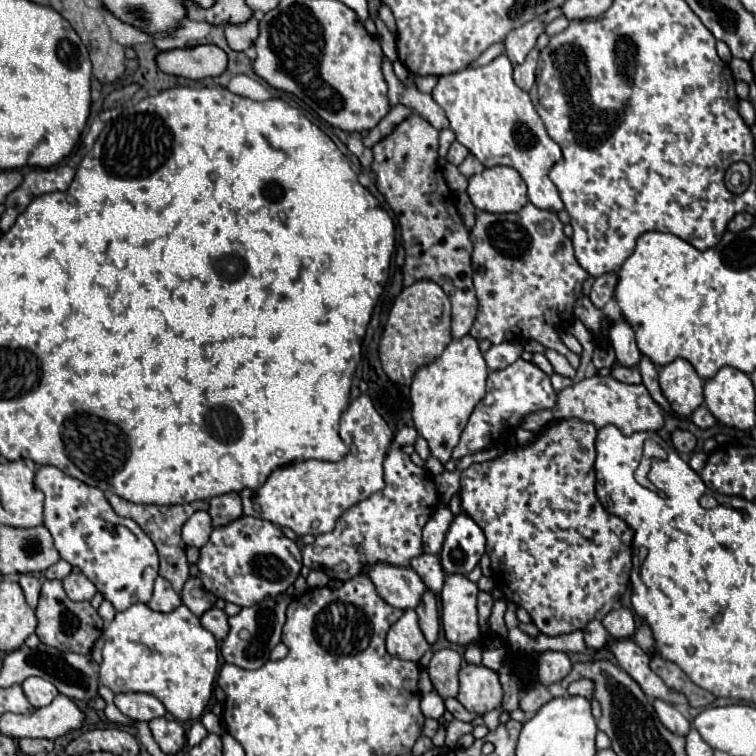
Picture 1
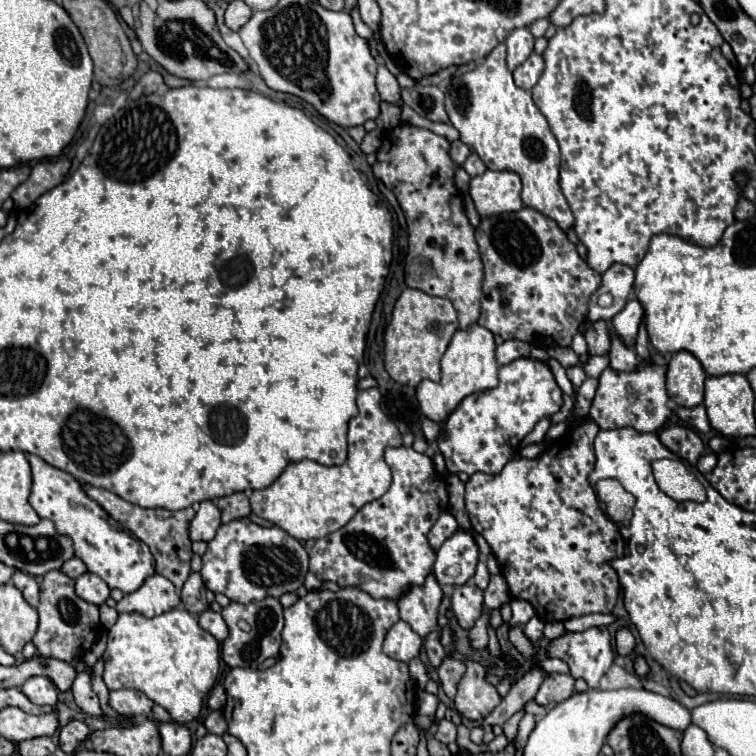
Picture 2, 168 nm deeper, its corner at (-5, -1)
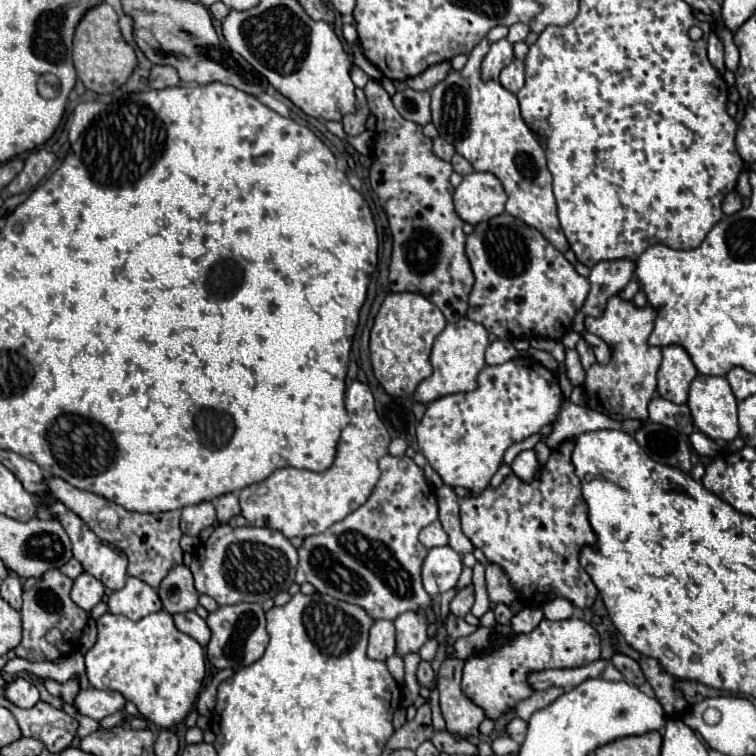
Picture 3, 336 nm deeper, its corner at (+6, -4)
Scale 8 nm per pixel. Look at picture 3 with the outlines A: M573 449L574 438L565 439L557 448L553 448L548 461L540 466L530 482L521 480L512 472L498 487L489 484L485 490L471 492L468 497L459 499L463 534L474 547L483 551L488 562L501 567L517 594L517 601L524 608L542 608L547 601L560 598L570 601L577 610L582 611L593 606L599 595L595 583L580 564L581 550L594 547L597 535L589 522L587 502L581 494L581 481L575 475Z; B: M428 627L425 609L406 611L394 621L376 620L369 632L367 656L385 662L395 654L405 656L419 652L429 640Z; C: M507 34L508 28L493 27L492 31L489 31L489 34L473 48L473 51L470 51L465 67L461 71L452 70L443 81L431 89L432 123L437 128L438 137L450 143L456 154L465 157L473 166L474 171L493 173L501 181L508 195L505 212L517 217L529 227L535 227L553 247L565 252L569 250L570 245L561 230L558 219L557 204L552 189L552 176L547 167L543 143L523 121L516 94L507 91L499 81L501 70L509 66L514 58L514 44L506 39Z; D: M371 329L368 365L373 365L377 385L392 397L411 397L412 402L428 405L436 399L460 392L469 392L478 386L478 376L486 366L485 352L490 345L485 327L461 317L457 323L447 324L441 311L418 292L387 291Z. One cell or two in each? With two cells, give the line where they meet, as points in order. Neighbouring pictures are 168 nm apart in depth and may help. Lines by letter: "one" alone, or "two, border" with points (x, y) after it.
A: one
B: two, border (394, 621), (395, 637), (396, 653)
C: two, border (505, 38), (496, 40), (488, 48), (480, 65), (480, 75), (484, 79), (498, 80)
D: two, border (448, 324), (435, 337), (432, 343), (429, 353), (431, 373), (414, 389), (411, 396)

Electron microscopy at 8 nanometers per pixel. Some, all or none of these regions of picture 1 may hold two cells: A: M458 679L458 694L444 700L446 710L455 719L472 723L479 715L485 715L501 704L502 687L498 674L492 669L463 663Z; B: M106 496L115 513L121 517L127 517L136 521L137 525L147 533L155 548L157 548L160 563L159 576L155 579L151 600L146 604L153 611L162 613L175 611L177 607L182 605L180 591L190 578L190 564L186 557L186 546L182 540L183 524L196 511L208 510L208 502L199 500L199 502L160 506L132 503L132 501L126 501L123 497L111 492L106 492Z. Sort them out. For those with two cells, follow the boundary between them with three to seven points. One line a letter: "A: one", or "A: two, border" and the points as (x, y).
A: two, border (456, 697), (468, 711), (470, 710), (478, 715)
B: two, border (159, 576), (162, 576), (179, 594)

